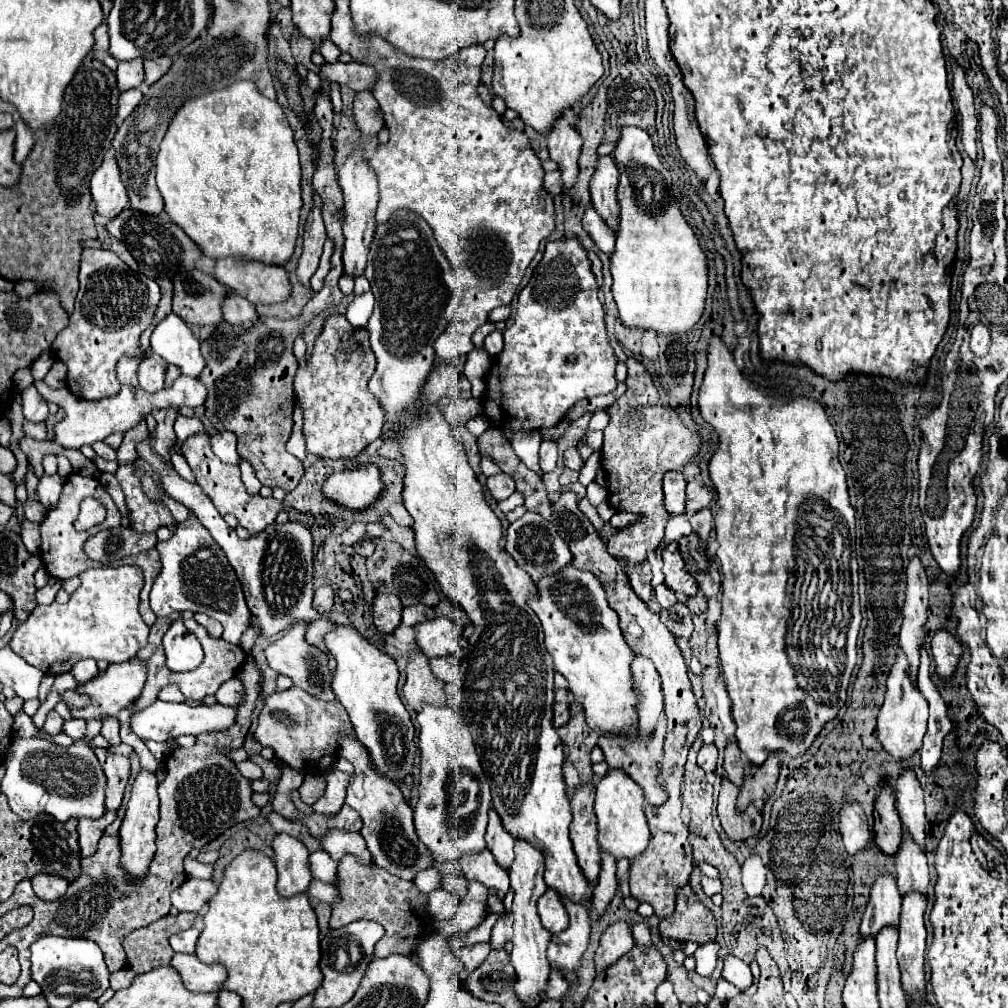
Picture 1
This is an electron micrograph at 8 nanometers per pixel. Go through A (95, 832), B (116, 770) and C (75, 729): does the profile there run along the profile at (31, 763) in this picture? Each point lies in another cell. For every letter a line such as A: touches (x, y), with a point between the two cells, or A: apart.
A: touches (93, 818)
B: touches (105, 776)
C: touches (82, 736)

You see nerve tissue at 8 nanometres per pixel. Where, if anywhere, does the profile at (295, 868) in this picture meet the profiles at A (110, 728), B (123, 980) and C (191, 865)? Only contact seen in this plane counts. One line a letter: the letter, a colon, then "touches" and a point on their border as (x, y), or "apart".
A: apart
B: apart
C: apart

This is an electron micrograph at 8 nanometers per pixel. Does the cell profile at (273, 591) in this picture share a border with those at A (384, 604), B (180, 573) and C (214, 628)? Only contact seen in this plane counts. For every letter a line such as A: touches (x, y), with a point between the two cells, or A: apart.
A: apart
B: touches (217, 544)
C: apart

